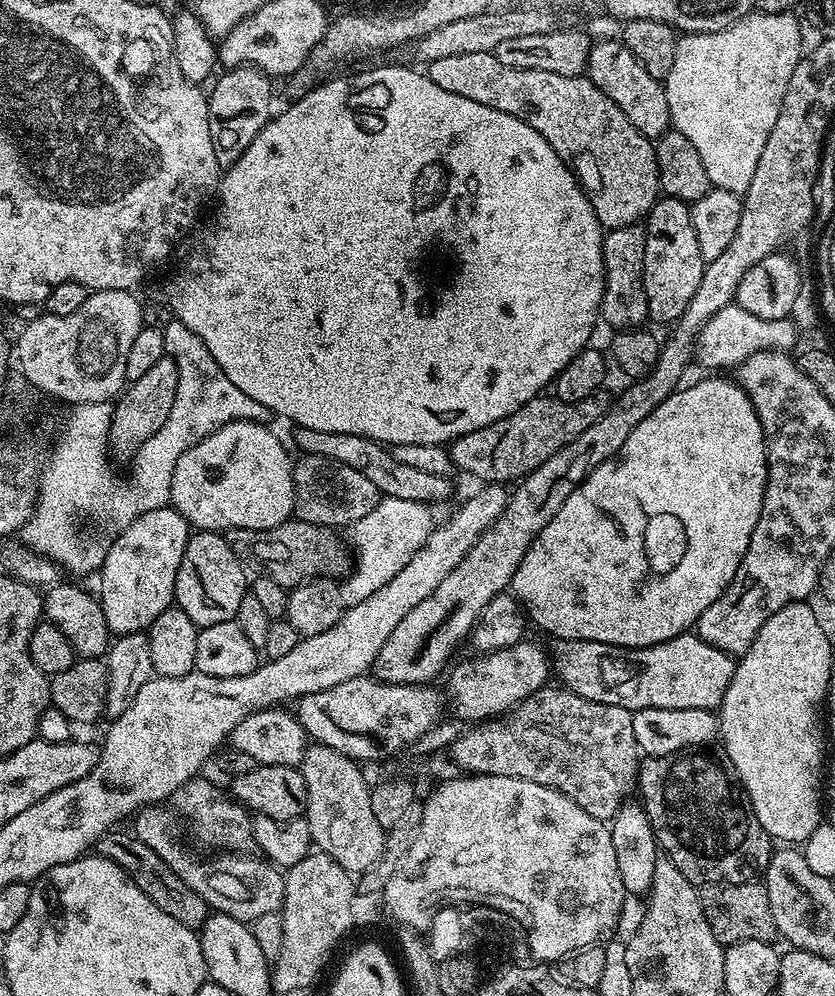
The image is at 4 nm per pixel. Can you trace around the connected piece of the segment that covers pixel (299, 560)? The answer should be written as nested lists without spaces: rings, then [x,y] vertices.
[[[293,518],[287,524],[279,524],[267,532],[248,532],[246,538],[249,550],[258,559],[269,560],[272,564],[285,564],[286,567],[293,568],[300,578],[344,578],[353,571],[354,560],[350,555],[349,545],[344,545],[340,536],[339,531]]]

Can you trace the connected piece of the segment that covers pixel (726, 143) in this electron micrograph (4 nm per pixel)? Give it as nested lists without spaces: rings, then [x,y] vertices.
[[[757,11],[755,14],[735,20],[728,28],[722,28],[717,32],[697,32],[677,39],[674,66],[670,69],[667,80],[663,81],[664,92],[668,95],[668,114],[675,131],[686,134],[686,138],[690,138],[690,146],[694,146],[694,150],[698,150],[698,158],[702,158],[702,166],[706,166],[706,174],[710,178],[712,188],[743,194],[747,192],[750,182],[754,182],[754,170],[758,170],[758,160],[762,158],[762,148],[766,146],[766,138],[770,138],[770,130],[774,130],[774,122],[780,113],[784,91],[802,55],[800,50],[801,21],[795,20],[794,17],[795,15],[786,12],[770,14]]]

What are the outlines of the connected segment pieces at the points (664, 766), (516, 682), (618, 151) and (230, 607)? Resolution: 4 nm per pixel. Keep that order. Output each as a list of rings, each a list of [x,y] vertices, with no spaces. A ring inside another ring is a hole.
[[[685,750],[670,756],[650,756],[641,763],[638,792],[644,795],[642,807],[656,831],[656,843],[694,885],[755,881],[768,868],[773,837],[758,822],[735,768],[704,752]]]
[[[521,642],[515,645],[514,650],[501,650],[489,652],[475,657],[477,660],[468,660],[465,664],[460,664],[452,672],[452,704],[456,707],[456,712],[464,720],[487,721],[489,718],[500,718],[512,711],[520,701],[535,694],[539,688],[545,687],[549,683],[548,668],[550,672],[550,660],[544,657],[544,652],[540,648],[535,648],[532,644]]]
[[[490,52],[482,54],[454,54],[454,58],[438,58],[438,62],[427,65],[426,75],[434,86],[442,86],[450,94],[470,98],[482,106],[502,110],[522,122],[526,122],[560,156],[561,160],[570,162],[570,167],[596,211],[601,225],[605,229],[621,228],[643,221],[652,211],[661,195],[660,175],[656,165],[656,150],[653,141],[635,128],[626,118],[624,111],[618,107],[594,82],[583,76],[563,76],[550,74],[550,70],[522,70],[502,66],[498,58]]]
[[[203,530],[189,535],[188,545],[176,570],[175,607],[190,617],[197,629],[235,620],[238,606],[246,595],[244,568],[224,538],[221,533]]]

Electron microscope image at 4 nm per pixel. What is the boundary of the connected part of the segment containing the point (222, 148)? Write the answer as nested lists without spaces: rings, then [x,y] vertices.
[[[232,68],[217,79],[215,88],[207,93],[208,121],[214,154],[221,169],[227,170],[236,164],[242,154],[254,142],[254,138],[273,119],[273,81],[257,68]]]

